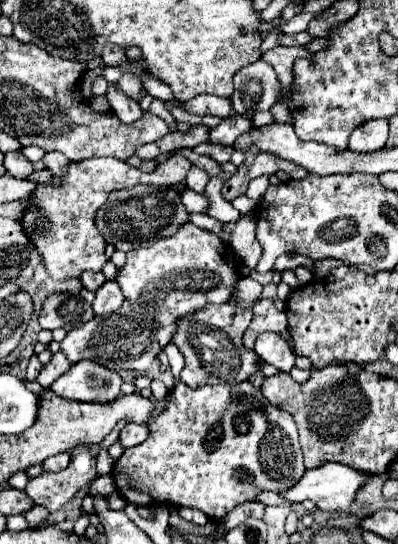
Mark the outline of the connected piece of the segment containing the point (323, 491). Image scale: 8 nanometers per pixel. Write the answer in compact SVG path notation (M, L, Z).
M324 464L322 468L306 470L306 476L302 476L302 480L298 480L298 484L294 484L294 488L290 488L290 492L282 492L282 496L288 498L288 500L292 500L292 502L312 500L324 512L344 514L344 512L348 512L352 508L358 490L370 478L372 476L368 476L364 472L358 472L356 468L346 468L344 464Z

